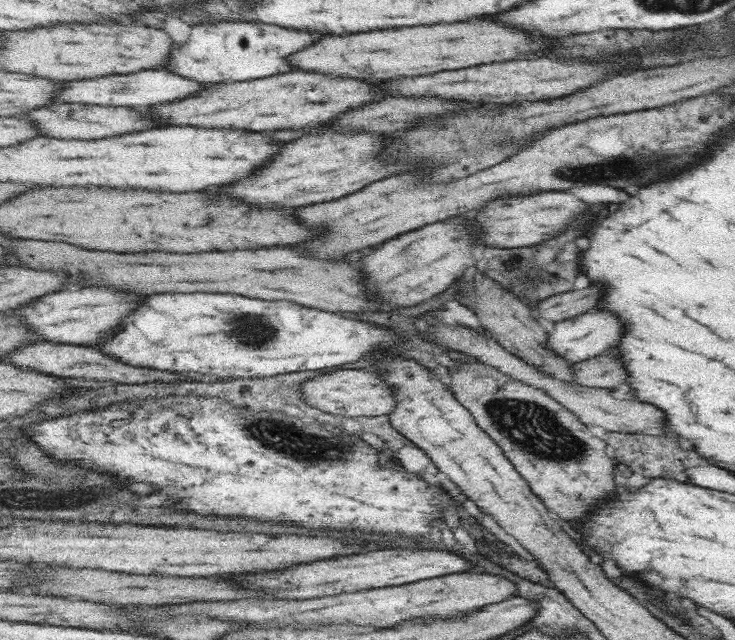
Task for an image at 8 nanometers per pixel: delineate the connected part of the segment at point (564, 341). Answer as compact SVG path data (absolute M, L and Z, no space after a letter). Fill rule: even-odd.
M589 312L589 314L577 315L556 323L554 331L548 335L547 344L559 356L578 363L603 355L603 350L609 350L619 342L621 334L623 334L623 326L611 312L595 312L595 314Z

